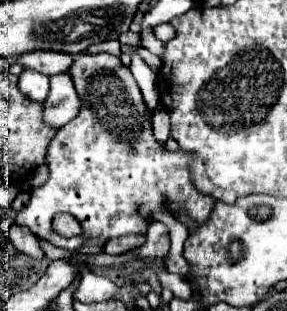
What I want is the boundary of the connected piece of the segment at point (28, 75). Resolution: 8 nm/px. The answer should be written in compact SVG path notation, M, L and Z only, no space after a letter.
M23 70L19 74L19 90L35 102L45 102L49 94L49 76L35 70Z

